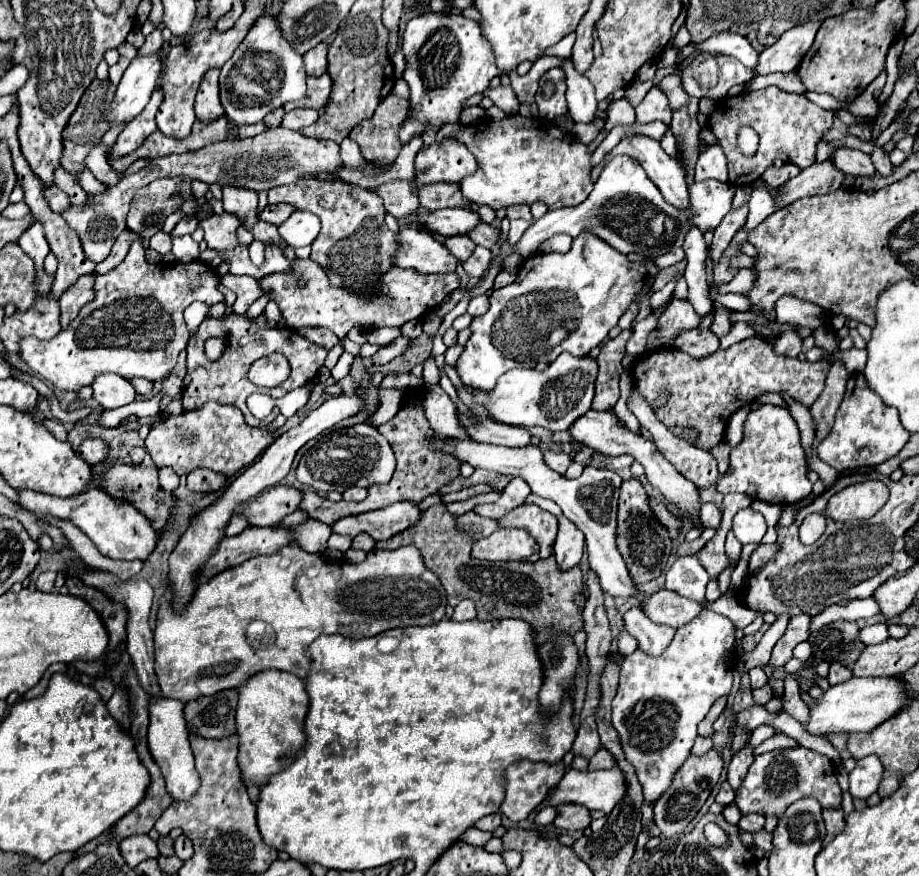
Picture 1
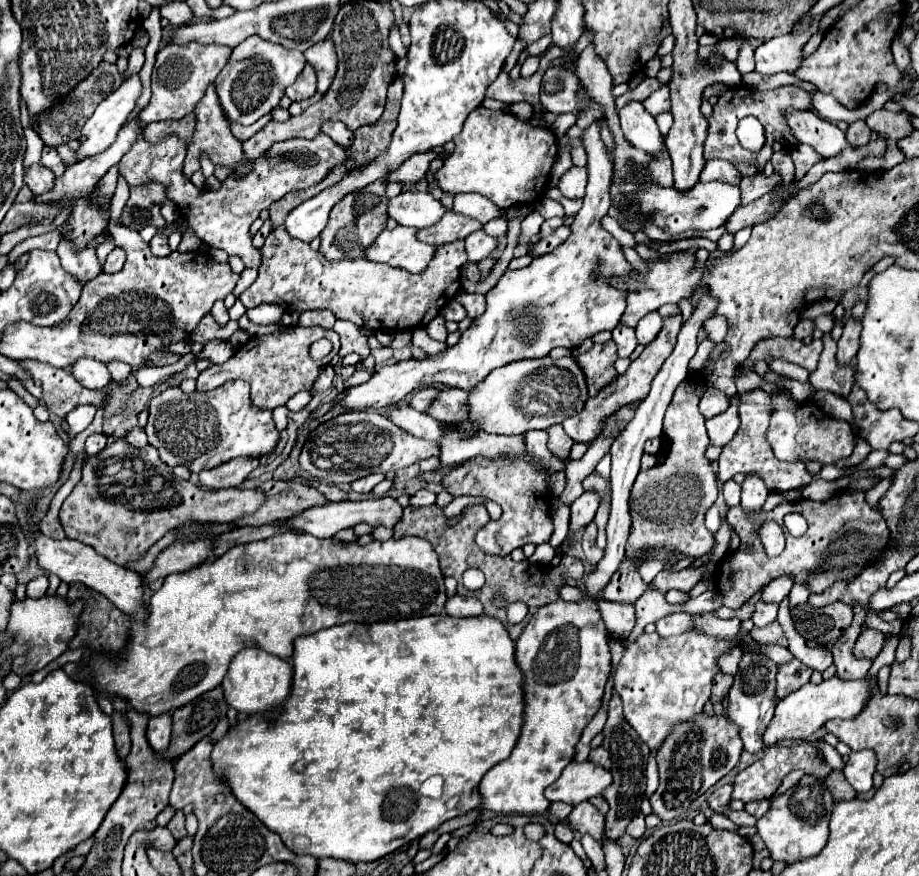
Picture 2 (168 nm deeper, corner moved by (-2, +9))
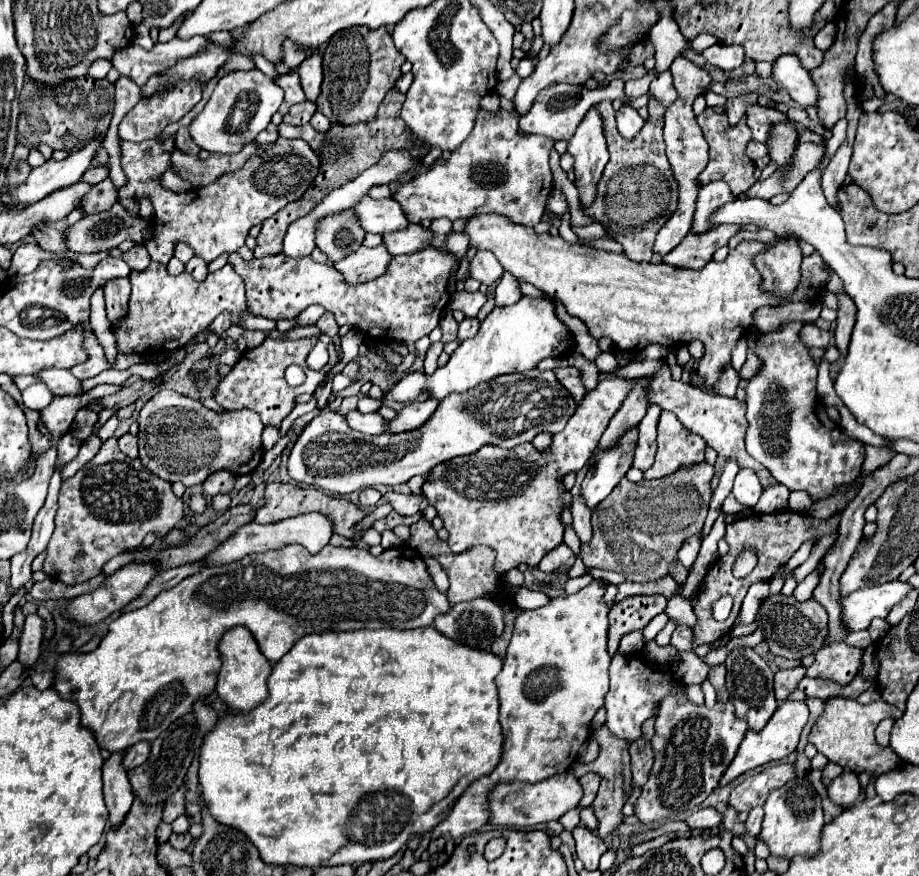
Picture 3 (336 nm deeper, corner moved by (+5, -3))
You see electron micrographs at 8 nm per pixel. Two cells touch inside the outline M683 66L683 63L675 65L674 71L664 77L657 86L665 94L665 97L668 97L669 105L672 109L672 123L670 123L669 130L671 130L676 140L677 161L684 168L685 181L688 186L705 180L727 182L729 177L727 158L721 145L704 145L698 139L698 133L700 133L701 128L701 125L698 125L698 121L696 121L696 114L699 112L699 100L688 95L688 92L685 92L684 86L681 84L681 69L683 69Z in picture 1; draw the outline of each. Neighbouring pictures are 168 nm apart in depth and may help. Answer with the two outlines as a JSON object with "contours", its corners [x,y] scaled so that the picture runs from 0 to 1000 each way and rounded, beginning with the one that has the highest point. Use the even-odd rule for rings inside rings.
{"contours":[[[[743,72],[734,74],[733,81],[723,88],[715,100],[728,113],[731,124],[731,140],[729,140],[728,148],[734,156],[737,184],[744,192],[745,207],[750,212],[756,209],[756,186],[766,164],[760,159],[763,146],[757,138],[761,114],[749,108],[741,96],[743,75]]],[[[783,164],[766,166],[756,186],[756,208],[780,205],[791,208],[791,180]]]]}

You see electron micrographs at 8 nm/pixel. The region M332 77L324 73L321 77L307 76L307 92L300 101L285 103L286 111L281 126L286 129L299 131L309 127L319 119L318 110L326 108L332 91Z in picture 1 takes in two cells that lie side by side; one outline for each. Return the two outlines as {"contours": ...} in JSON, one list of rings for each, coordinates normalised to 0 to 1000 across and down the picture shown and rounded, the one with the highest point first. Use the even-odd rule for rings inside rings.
{"contours":[[[[353,83],[349,88],[334,87],[334,105],[326,115],[310,118],[308,121],[311,128],[319,127],[320,123],[339,123],[348,126],[355,123],[359,106],[361,104],[361,88]]],[[[320,123],[310,130],[306,144],[322,150],[341,143],[347,136],[346,126],[339,123]]]]}

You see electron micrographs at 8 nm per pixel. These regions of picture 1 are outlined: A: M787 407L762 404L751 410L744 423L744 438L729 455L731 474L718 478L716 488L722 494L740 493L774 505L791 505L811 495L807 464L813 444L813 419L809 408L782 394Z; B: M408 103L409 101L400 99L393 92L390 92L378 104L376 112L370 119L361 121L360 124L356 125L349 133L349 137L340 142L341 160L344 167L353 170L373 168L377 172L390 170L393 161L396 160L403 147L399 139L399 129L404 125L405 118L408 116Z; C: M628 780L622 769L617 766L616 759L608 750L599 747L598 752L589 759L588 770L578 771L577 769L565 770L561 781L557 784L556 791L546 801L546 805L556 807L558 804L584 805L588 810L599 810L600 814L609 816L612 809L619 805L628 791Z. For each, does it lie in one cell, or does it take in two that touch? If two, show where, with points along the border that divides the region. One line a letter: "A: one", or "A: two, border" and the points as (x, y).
A: two, border (787, 408), (797, 425), (801, 447), (808, 455)
B: two, border (349, 136), (366, 158), (371, 161), (377, 160), (381, 163), (391, 164)
C: two, border (616, 766), (602, 769), (588, 770)

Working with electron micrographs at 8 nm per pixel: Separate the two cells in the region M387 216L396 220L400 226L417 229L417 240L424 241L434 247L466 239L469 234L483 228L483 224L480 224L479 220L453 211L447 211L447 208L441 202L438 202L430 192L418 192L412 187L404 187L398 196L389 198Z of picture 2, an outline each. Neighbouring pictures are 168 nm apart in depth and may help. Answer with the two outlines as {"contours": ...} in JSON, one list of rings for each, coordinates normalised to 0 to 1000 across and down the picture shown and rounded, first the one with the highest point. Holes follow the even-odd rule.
{"contours":[[[[440,213],[421,231],[421,247],[435,258],[450,261],[467,260],[479,252],[484,242],[486,237],[468,219],[455,219],[448,213]]],[[[486,241],[474,256],[467,260],[454,261],[453,271],[454,274],[461,275],[464,279],[478,282],[496,274],[507,273],[510,267],[524,260],[526,256],[522,256],[521,251]]]]}

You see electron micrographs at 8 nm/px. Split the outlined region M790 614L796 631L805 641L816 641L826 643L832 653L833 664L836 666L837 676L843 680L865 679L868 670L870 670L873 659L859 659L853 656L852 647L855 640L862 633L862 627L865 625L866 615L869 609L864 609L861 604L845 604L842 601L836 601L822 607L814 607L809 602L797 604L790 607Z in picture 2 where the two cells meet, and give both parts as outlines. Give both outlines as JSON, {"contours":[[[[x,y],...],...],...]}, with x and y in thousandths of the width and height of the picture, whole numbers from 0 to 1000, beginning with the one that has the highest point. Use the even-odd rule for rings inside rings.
{"contours":[[[[910,686],[894,693],[886,693],[880,687],[860,693],[860,701],[866,720],[876,732],[906,735],[928,707],[926,691]]],[[[934,688],[926,689],[926,693],[928,707],[925,716],[921,717],[912,731],[901,737],[905,745],[906,758],[910,760],[911,772],[917,776],[941,775],[950,758],[950,752],[935,752],[929,750],[927,744],[930,731],[938,723],[946,695],[940,695]]]]}

